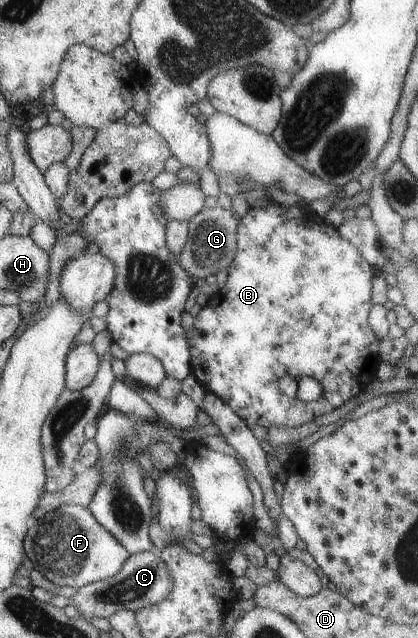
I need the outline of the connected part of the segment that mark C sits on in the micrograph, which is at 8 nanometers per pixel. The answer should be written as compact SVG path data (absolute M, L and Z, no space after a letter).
M143 551L128 557L116 575L80 587L76 594L70 597L70 605L80 613L80 616L77 617L79 620L94 617L109 618L118 610L135 612L142 607L156 605L164 601L170 591L172 591L172 579L170 579L170 571L166 563L159 559L157 552Z

